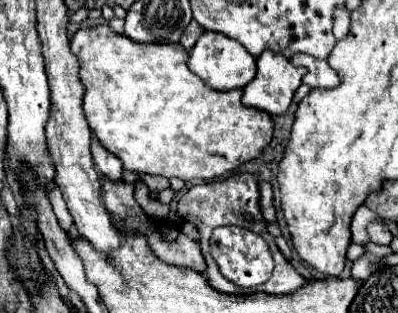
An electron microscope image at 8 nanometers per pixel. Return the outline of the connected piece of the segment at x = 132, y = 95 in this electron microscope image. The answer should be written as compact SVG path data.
M87 26L77 30L71 36L71 50L81 60L81 82L85 86L85 116L91 124L91 130L95 138L113 152L121 162L125 170L137 172L137 174L159 174L165 178L181 178L181 180L211 180L215 176L223 176L225 172L241 166L247 160L253 160L259 156L259 152L271 142L273 138L273 120L267 112L257 112L257 108L245 108L241 104L241 90L213 90L209 88L197 74L193 74L187 68L187 52L181 48L181 44L139 44L129 40L125 34L113 32L109 26Z

